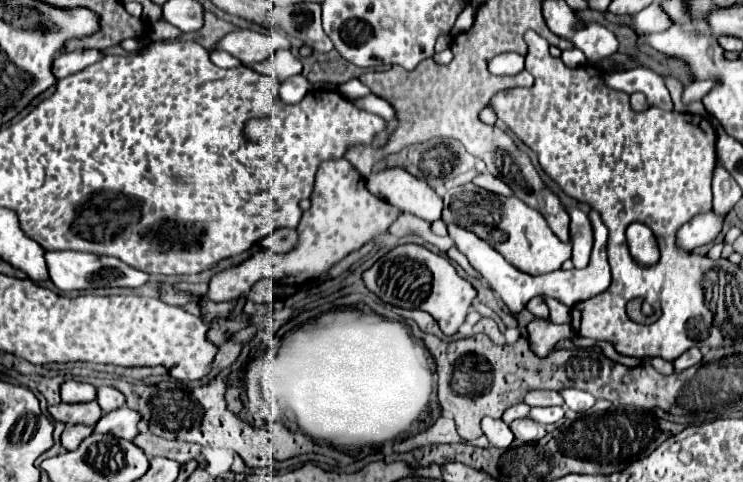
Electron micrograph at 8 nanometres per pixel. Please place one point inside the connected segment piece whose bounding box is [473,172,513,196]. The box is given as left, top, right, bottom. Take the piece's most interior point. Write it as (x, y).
(486, 181)

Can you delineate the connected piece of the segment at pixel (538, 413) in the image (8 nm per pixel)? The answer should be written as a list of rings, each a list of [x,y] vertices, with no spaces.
[[[549,406],[549,408],[531,408],[529,418],[533,418],[539,424],[553,424],[563,418],[563,408],[561,406]]]

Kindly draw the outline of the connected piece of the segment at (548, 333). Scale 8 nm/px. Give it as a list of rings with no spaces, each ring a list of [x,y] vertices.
[[[535,318],[529,326],[527,326],[527,332],[529,332],[529,342],[533,346],[533,350],[539,354],[539,356],[547,356],[555,344],[563,338],[571,338],[573,334],[573,328],[571,324],[554,324],[549,320],[539,320]]]

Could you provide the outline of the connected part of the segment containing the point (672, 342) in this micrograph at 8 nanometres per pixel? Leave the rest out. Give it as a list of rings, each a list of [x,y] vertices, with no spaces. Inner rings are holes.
[[[533,30],[525,32],[527,56],[525,70],[529,70],[535,78],[533,88],[513,88],[499,92],[489,106],[495,110],[497,118],[505,122],[533,152],[539,156],[541,168],[569,194],[571,198],[589,204],[593,210],[601,214],[603,224],[609,228],[607,240],[607,258],[611,266],[611,286],[575,306],[571,310],[573,328],[579,336],[593,340],[609,340],[617,348],[619,354],[653,358],[659,356],[663,360],[673,362],[685,350],[697,348],[717,348],[725,344],[723,332],[713,324],[713,314],[705,306],[705,292],[701,282],[705,280],[705,272],[715,268],[717,262],[705,262],[701,254],[685,252],[677,246],[677,230],[691,220],[691,216],[713,208],[711,206],[711,174],[715,168],[715,130],[713,126],[699,114],[689,112],[665,112],[661,108],[647,108],[645,112],[633,112],[629,106],[629,96],[625,92],[617,92],[605,86],[601,68],[583,64],[579,68],[567,68],[561,58],[553,58],[549,54],[549,44],[545,38],[535,34]],[[631,222],[641,222],[651,228],[657,238],[661,258],[653,266],[643,266],[633,260],[625,240],[625,228]],[[647,290],[655,290],[661,302],[661,318],[651,326],[635,324],[627,318],[625,304],[637,296],[645,296]]]

